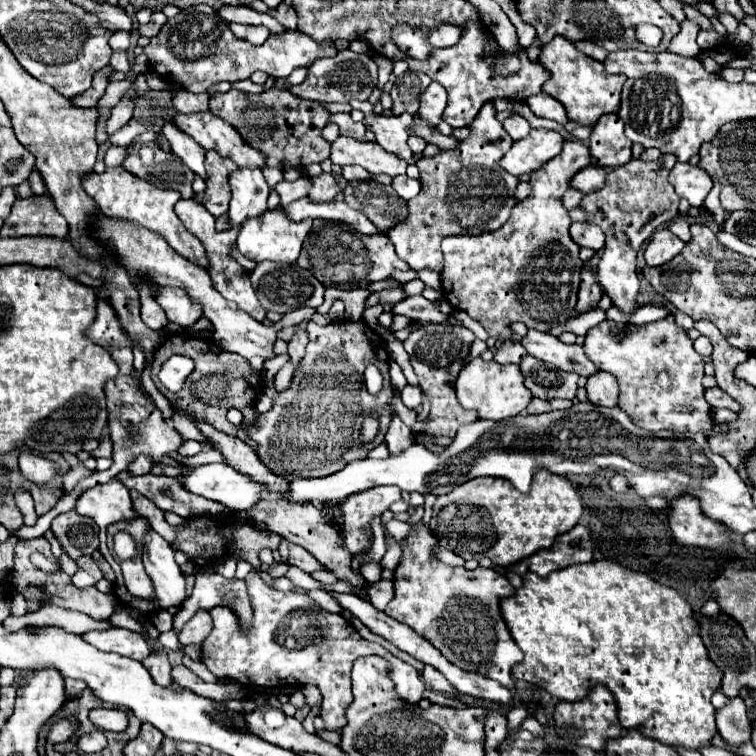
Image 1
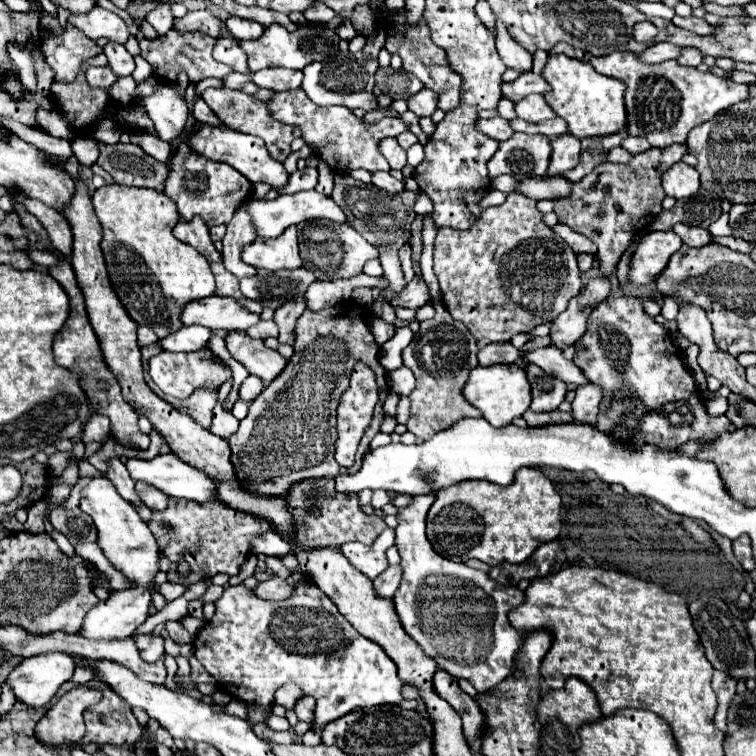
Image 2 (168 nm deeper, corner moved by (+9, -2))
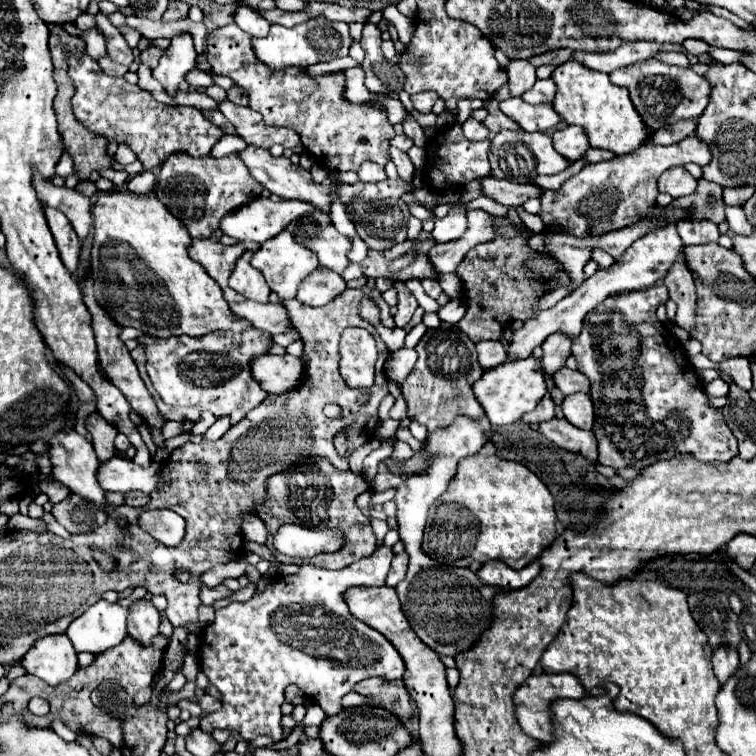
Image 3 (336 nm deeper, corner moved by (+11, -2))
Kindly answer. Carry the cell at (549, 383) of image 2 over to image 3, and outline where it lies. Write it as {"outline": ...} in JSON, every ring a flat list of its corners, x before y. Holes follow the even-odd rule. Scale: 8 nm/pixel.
{"outline":[[546,394,542,400,540,400,540,404,532,410,532,412,528,412,526,416,524,416,524,422,528,422,528,424,540,424,540,422,546,422,546,420,552,420,554,418,554,402,552,402,552,398]]}

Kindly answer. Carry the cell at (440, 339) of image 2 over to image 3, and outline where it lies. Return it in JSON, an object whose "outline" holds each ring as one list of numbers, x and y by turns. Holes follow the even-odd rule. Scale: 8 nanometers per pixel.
{"outline":[[442,324,440,330,428,330,428,334,418,342,416,350,418,362,402,384,410,420,420,422,428,428,428,432,434,432,436,428,450,426,456,416,470,416,474,420,484,416,484,410,472,392,472,384,480,374,484,374,484,370,476,360,474,342,466,334,462,334,456,326],[436,332,450,332,450,336],[444,336,448,338,444,340]]}

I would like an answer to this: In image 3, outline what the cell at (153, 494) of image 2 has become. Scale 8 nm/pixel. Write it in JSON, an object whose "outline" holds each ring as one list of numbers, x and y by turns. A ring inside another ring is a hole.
{"outline":[[128,492,128,494,124,494,124,504,128,504,128,506,142,508,142,506,148,504,148,500,150,500,150,496,144,494,144,492]]}

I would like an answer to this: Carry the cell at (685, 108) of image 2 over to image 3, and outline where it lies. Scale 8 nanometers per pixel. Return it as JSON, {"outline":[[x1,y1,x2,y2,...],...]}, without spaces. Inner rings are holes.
{"outline":[[644,60,640,64,618,68,610,74,610,80,612,84,626,86,630,90,630,98,650,130,674,124,676,120,698,118,710,100,710,84,704,76,698,76,690,68,670,66,660,60]]}

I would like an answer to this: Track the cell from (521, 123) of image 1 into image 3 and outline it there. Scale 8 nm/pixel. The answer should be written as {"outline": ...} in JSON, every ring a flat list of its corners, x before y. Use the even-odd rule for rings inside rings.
{"outline":[[468,118,468,120,462,124,462,130,464,130,464,136,466,136,468,140,472,140,472,142,476,142,476,140,486,140,486,136,488,136,488,128,486,128,482,122,474,120,474,118]]}

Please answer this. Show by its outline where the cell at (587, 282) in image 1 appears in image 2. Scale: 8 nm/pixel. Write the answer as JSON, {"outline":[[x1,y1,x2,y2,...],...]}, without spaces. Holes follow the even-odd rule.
{"outline":[[574,296,568,304,568,308,550,324,550,336,556,348,566,348,576,344,584,332,586,332,586,320,590,316,590,312,594,310,594,306,582,308,578,304,578,296]]}

